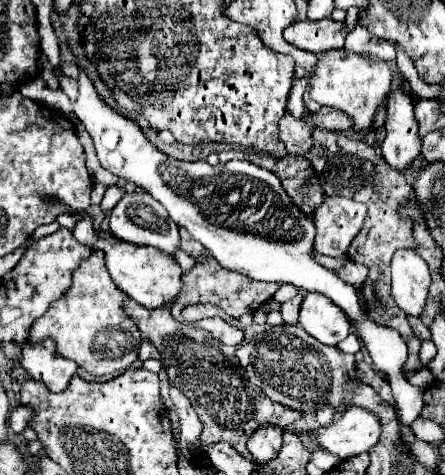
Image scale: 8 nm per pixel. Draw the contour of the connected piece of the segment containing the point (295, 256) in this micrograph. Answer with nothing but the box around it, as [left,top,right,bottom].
[72,66,424,424]

